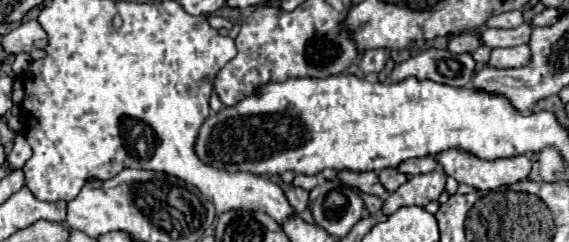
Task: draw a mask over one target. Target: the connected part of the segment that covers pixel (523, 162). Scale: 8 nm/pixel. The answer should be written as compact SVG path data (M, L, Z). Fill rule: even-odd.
M448 149L444 153L438 153L436 161L444 167L446 175L480 191L518 183L526 179L532 171L532 159L528 155L484 161L472 153Z

